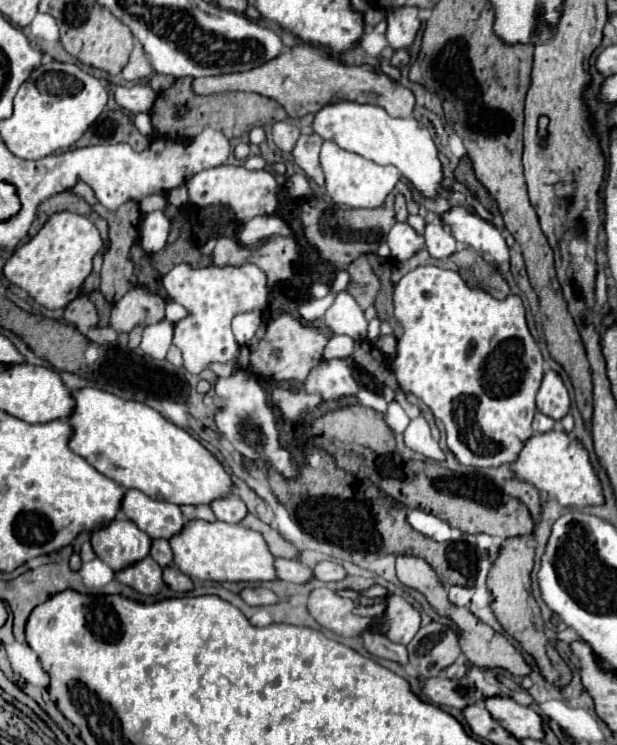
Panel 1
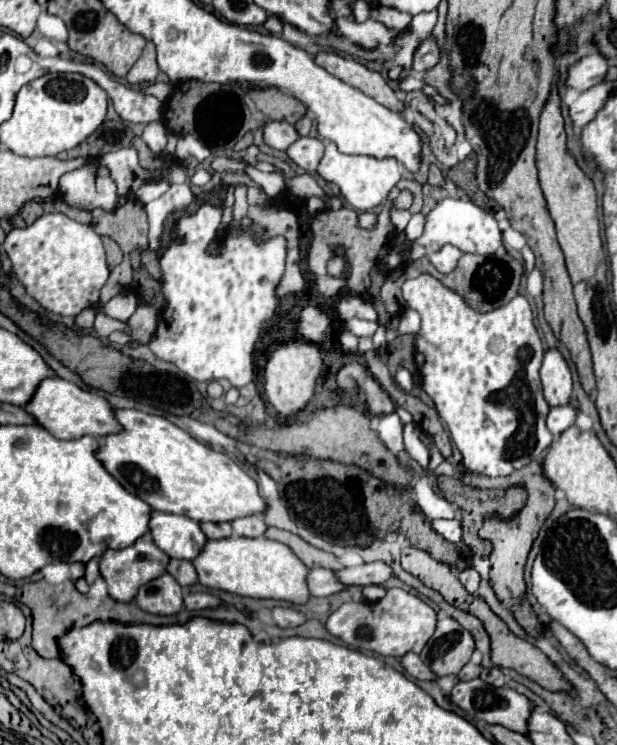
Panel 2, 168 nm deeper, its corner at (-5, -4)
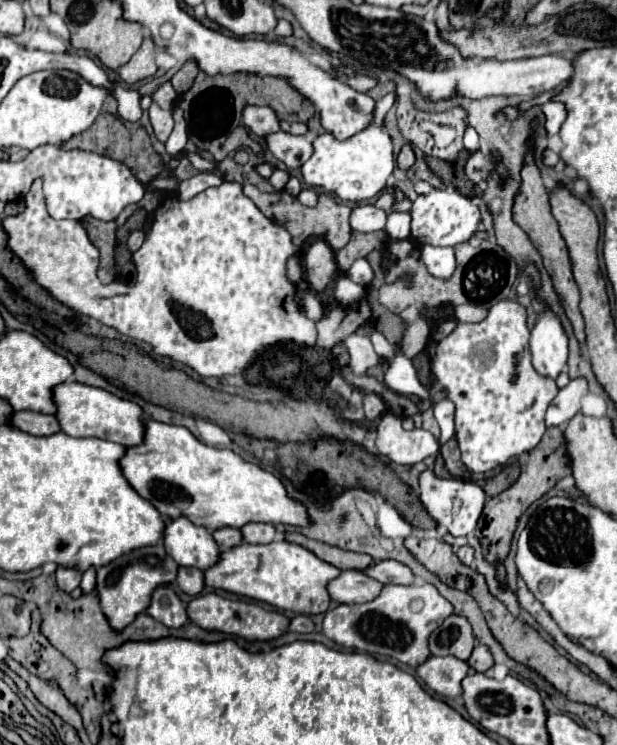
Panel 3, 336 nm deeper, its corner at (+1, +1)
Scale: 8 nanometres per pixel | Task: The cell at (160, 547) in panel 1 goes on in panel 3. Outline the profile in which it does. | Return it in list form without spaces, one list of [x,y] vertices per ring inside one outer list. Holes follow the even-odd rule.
[[[180,567],[176,583],[186,595],[196,597],[204,589],[204,573],[200,569],[194,569],[194,567]]]

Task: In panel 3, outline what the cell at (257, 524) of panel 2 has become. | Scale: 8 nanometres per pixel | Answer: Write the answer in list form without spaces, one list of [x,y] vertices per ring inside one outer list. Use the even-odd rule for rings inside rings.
[[[248,523],[242,527],[242,535],[246,543],[258,545],[258,543],[272,543],[274,541],[274,525],[270,523]]]

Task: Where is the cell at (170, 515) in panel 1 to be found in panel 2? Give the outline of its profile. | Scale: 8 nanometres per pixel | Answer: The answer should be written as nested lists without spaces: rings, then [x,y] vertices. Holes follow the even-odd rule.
[[[150,512],[148,528],[154,544],[158,544],[158,548],[162,548],[170,558],[192,560],[206,542],[198,522],[190,520],[188,516]]]

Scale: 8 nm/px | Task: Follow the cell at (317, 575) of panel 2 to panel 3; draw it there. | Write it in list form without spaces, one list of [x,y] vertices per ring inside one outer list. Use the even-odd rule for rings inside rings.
[[[342,571],[340,577],[330,581],[328,591],[336,603],[366,603],[376,599],[382,587],[380,581],[364,575],[364,571]]]

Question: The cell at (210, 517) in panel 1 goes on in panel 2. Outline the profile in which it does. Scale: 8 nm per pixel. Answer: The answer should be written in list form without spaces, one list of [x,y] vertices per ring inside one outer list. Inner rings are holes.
[[[206,522],[206,524],[200,524],[200,528],[202,528],[202,532],[204,532],[210,540],[226,538],[226,536],[232,534],[232,526],[230,526],[228,522],[222,522],[222,524],[210,524],[210,522]]]

